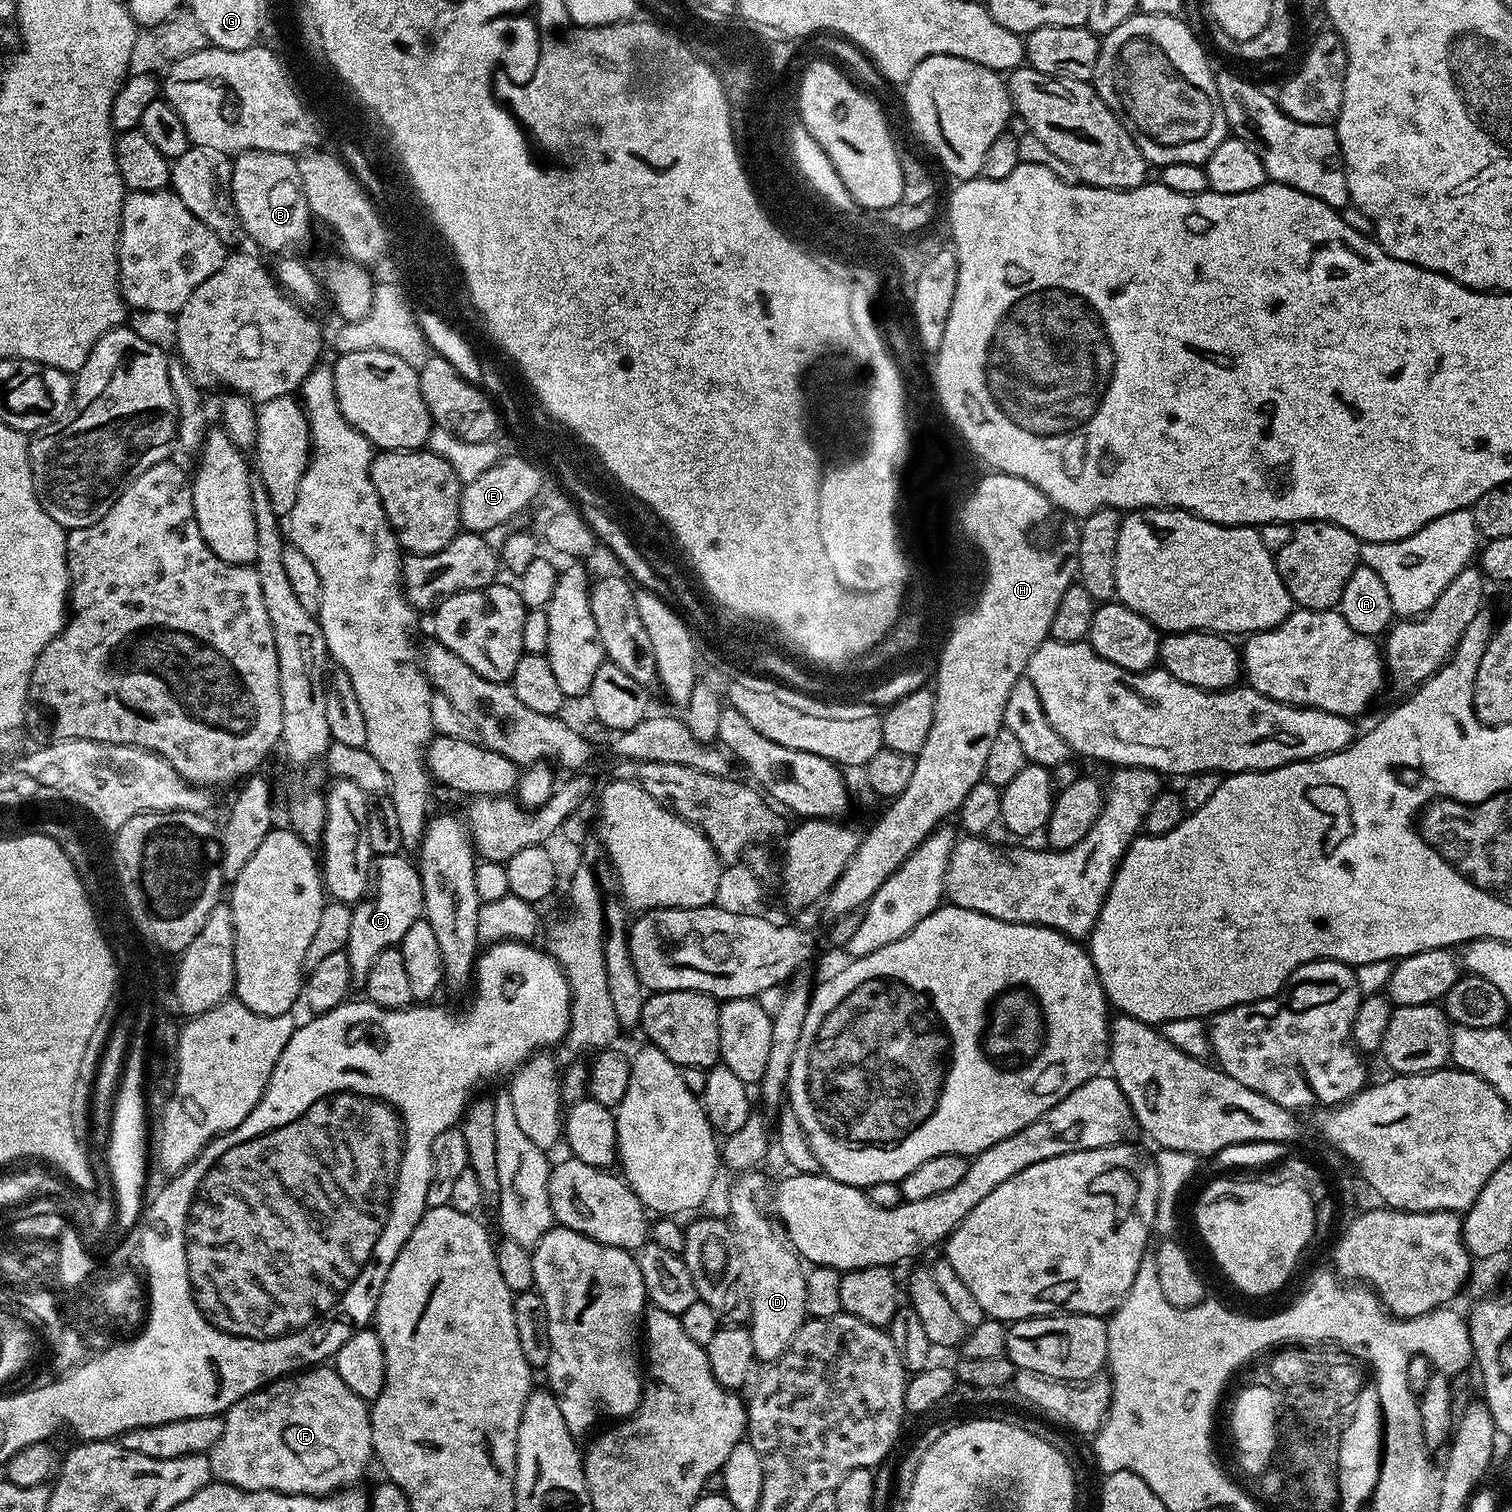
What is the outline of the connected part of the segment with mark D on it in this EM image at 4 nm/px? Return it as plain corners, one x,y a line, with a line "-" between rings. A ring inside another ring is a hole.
744,1174
733,1179
736,1181
728,1192
727,1215
736,1233
736,1240
740,1243
746,1275
750,1281
752,1315
748,1333
754,1342
754,1354
757,1361
771,1362
787,1350
808,1316
804,1277
806,1268
801,1257
782,1239
777,1225
768,1221
768,1216
760,1205
760,1191
764,1188
764,1180
756,1175
760,1174

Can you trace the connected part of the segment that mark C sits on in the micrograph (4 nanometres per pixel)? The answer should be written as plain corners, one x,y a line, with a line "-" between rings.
397,854
376,856
372,861
374,887
370,894
353,907
350,918
350,938
346,951
353,985
362,986
378,954
387,948
397,947
406,930
410,930
410,926
414,926
414,922
425,915
420,869
407,859
411,860
407,855

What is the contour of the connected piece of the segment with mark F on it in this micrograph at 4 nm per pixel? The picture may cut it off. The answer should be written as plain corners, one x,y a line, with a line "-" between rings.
313,1366
295,1374
282,1376
279,1380
273,1380
271,1384
266,1384
246,1398
234,1402
234,1406
230,1406
227,1412
223,1413
223,1417
222,1438
218,1438
218,1442
212,1447
212,1451
207,1453
210,1470
219,1483
233,1484
247,1492
270,1490
271,1492
289,1492
294,1496
323,1496
343,1487
355,1485
359,1481
356,1479
363,1474
368,1459
371,1461
374,1456
369,1401
362,1399
358,1394
354,1394
354,1390
350,1390
350,1386
346,1386
346,1382
342,1382
342,1378
332,1366

